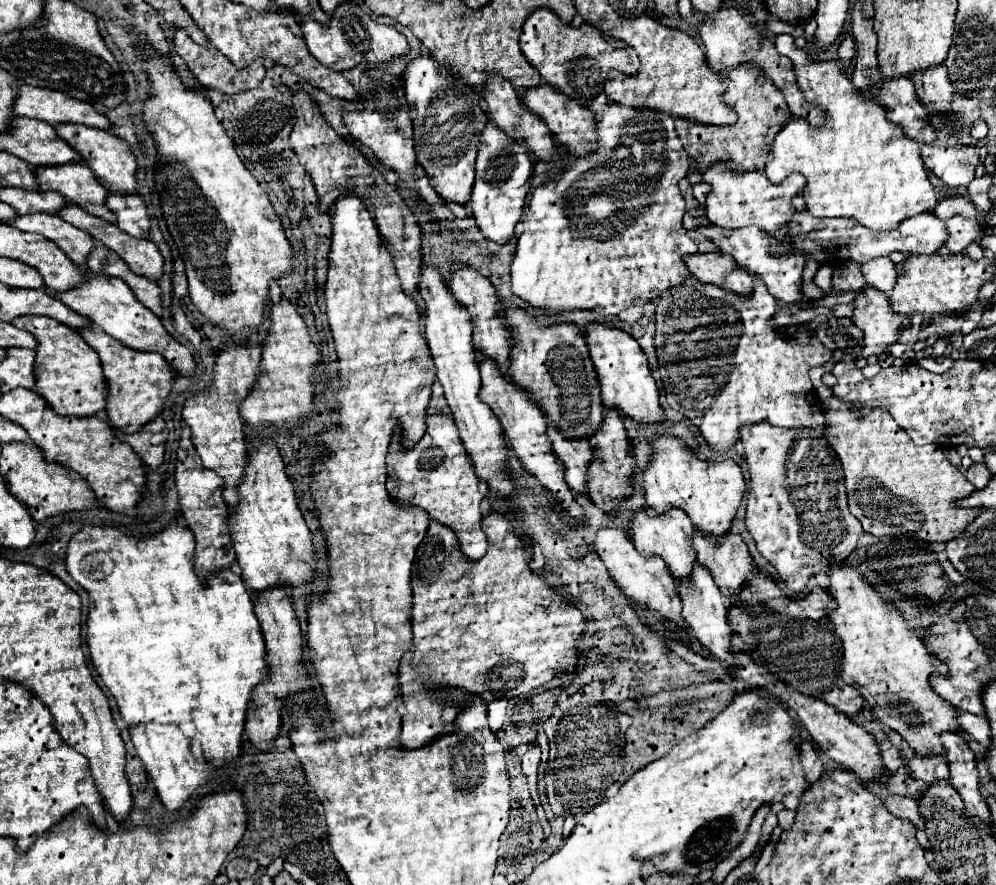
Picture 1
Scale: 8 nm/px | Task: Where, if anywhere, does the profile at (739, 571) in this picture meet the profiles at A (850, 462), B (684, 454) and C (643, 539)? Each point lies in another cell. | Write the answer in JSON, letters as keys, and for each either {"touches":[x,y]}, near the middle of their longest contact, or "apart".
{"A":"apart","B":{"touches":[712,536]},"C":{"touches":[693,547]}}

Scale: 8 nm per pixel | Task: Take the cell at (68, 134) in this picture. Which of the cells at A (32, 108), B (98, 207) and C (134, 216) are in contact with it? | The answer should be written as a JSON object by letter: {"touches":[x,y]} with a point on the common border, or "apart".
{"A":{"touches":[82,124]},"B":{"touches":[94,176]},"C":{"touches":[122,192]}}

